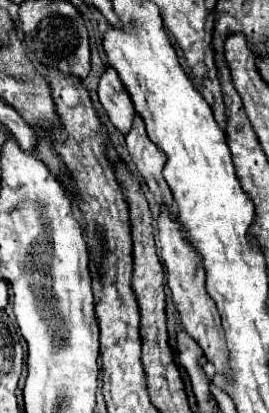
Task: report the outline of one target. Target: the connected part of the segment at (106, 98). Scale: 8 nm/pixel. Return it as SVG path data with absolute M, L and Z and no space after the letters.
M113 69L113 77L101 77L99 79L97 93L99 93L99 101L105 107L111 123L119 131L127 133L131 129L135 109L133 109L129 91L121 83L121 79L119 79L119 75L117 75L115 69Z

